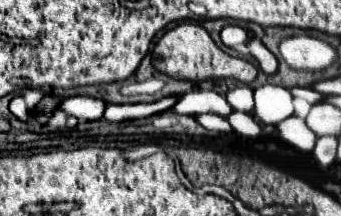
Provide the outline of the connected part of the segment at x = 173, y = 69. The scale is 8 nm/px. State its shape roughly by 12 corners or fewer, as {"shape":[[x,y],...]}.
{"shape":[[197,23],[169,29],[153,67],[173,79],[239,79],[257,67],[221,51]]}

